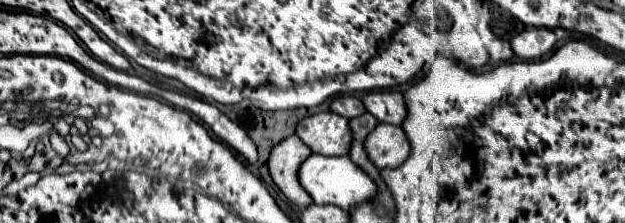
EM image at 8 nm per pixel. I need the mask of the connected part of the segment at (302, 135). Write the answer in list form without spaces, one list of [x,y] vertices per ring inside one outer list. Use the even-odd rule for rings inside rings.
[[[315,113],[297,123],[297,137],[319,155],[347,155],[351,147],[349,121],[337,113]]]

